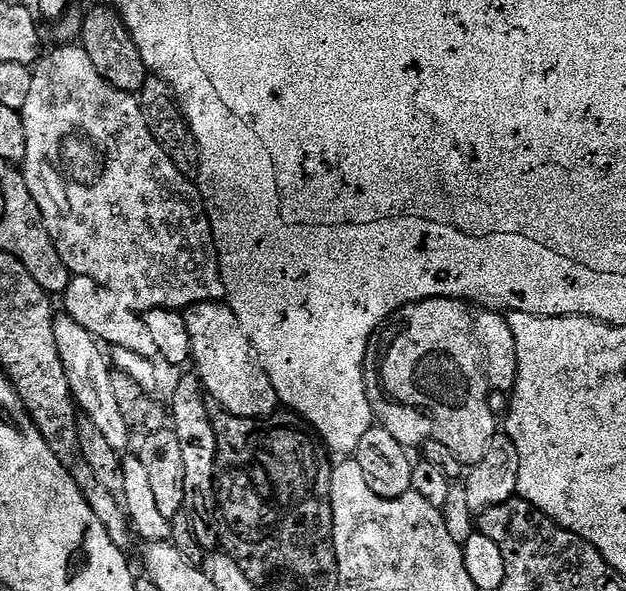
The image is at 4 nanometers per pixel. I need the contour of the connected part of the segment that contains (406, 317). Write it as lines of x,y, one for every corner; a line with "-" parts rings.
431,297
397,309
391,317
385,320
379,330
378,339
369,344
368,353
364,356
364,382
372,404
373,418
383,429
390,431
390,435
394,435
398,443
402,443
405,447
413,447
412,445
420,445
423,441
437,441
438,444
445,445
454,456
460,457
465,467
471,467
482,463
483,457
486,456
486,447
490,447
490,439
494,439
498,432
498,417
496,421
496,413
492,410
492,392
495,389
505,389
505,391
515,389
517,367
514,331
510,331
510,323
503,312
486,309
483,305
469,304
467,301
455,301
449,297

